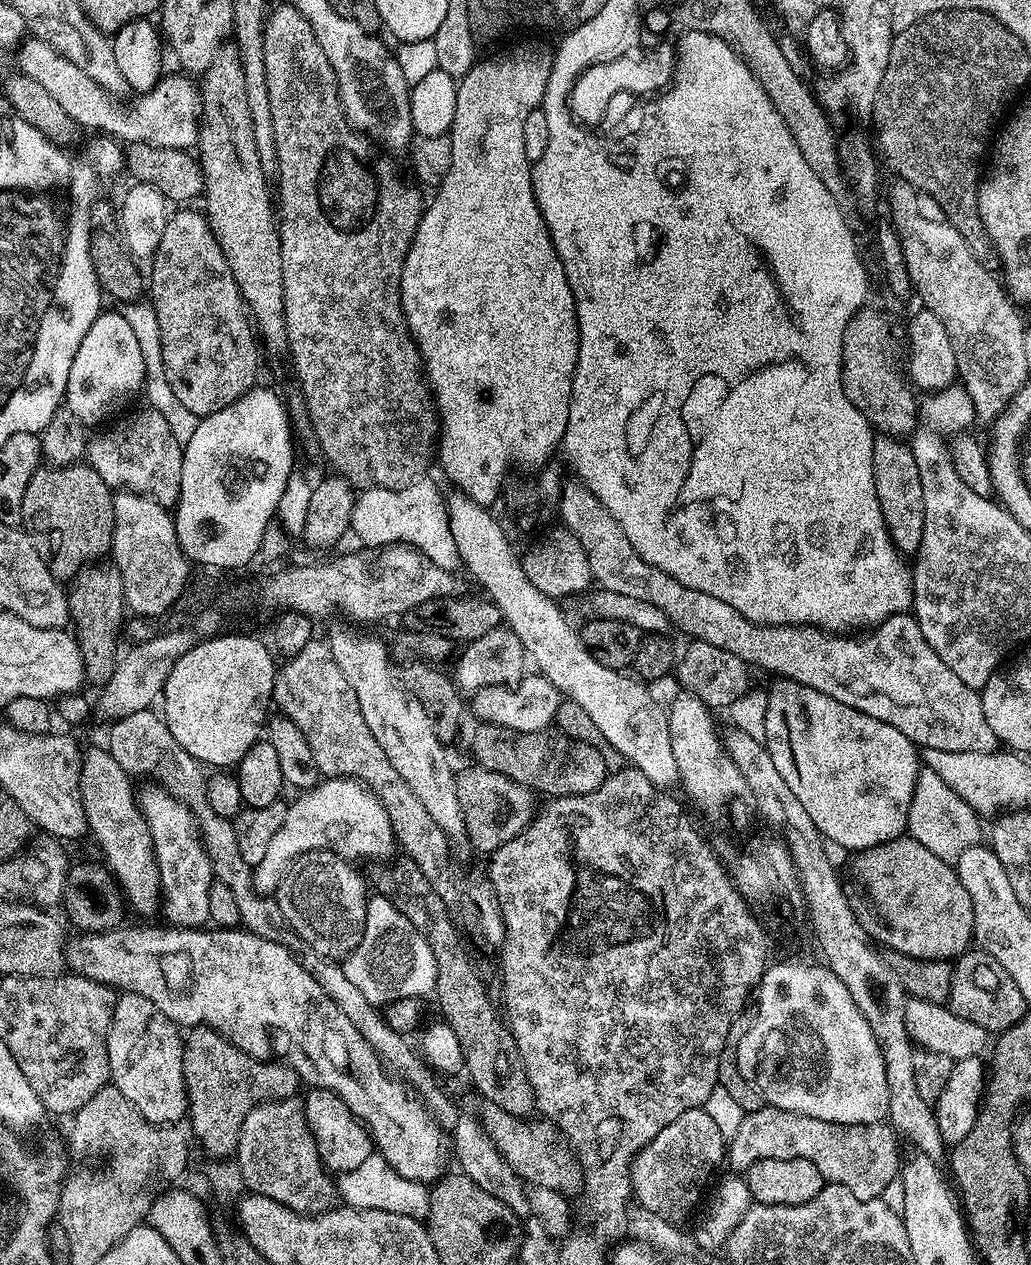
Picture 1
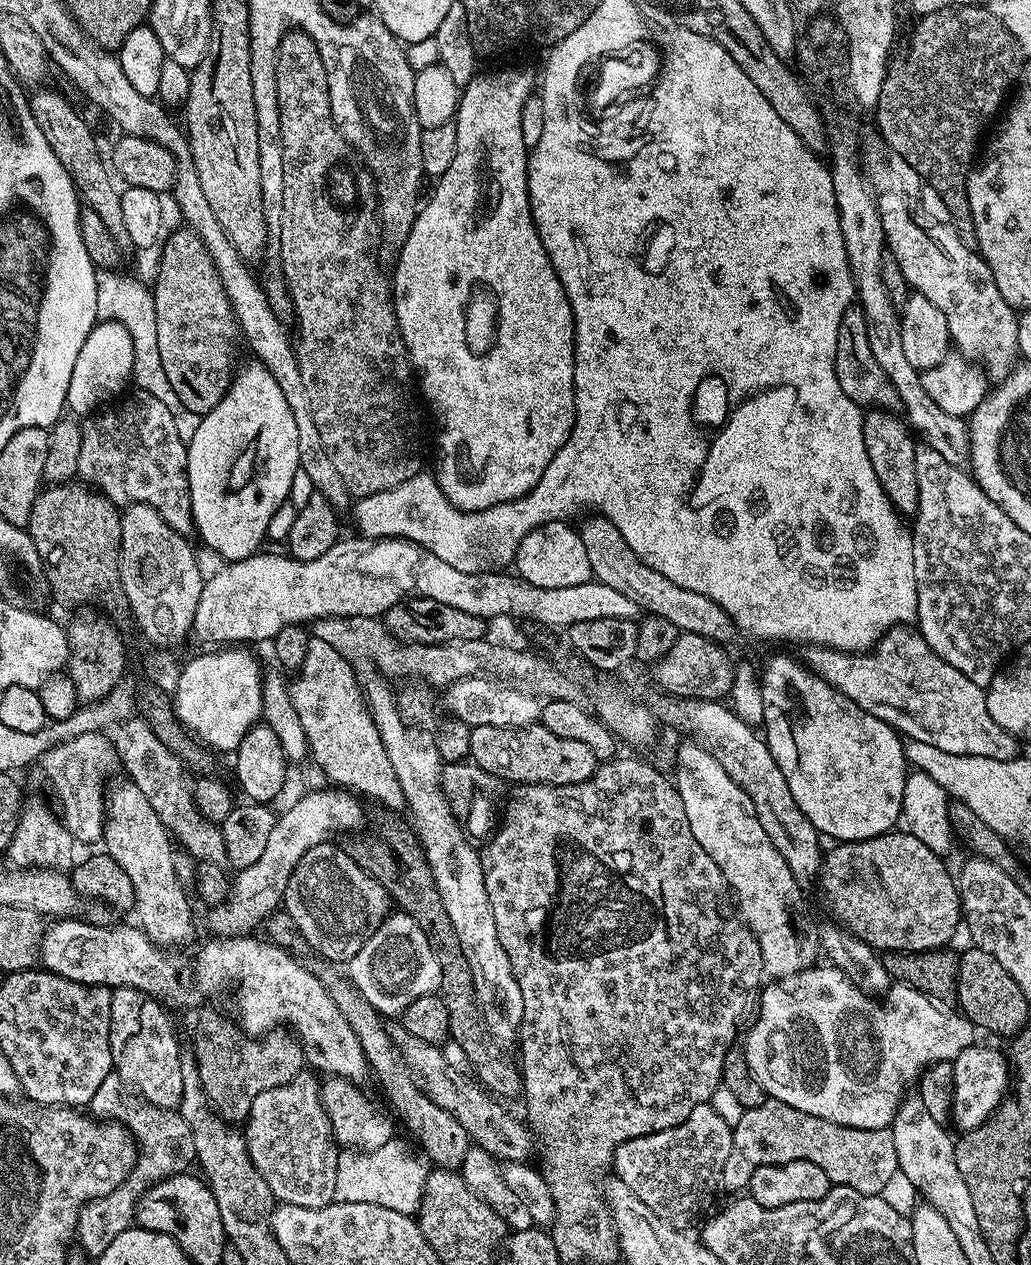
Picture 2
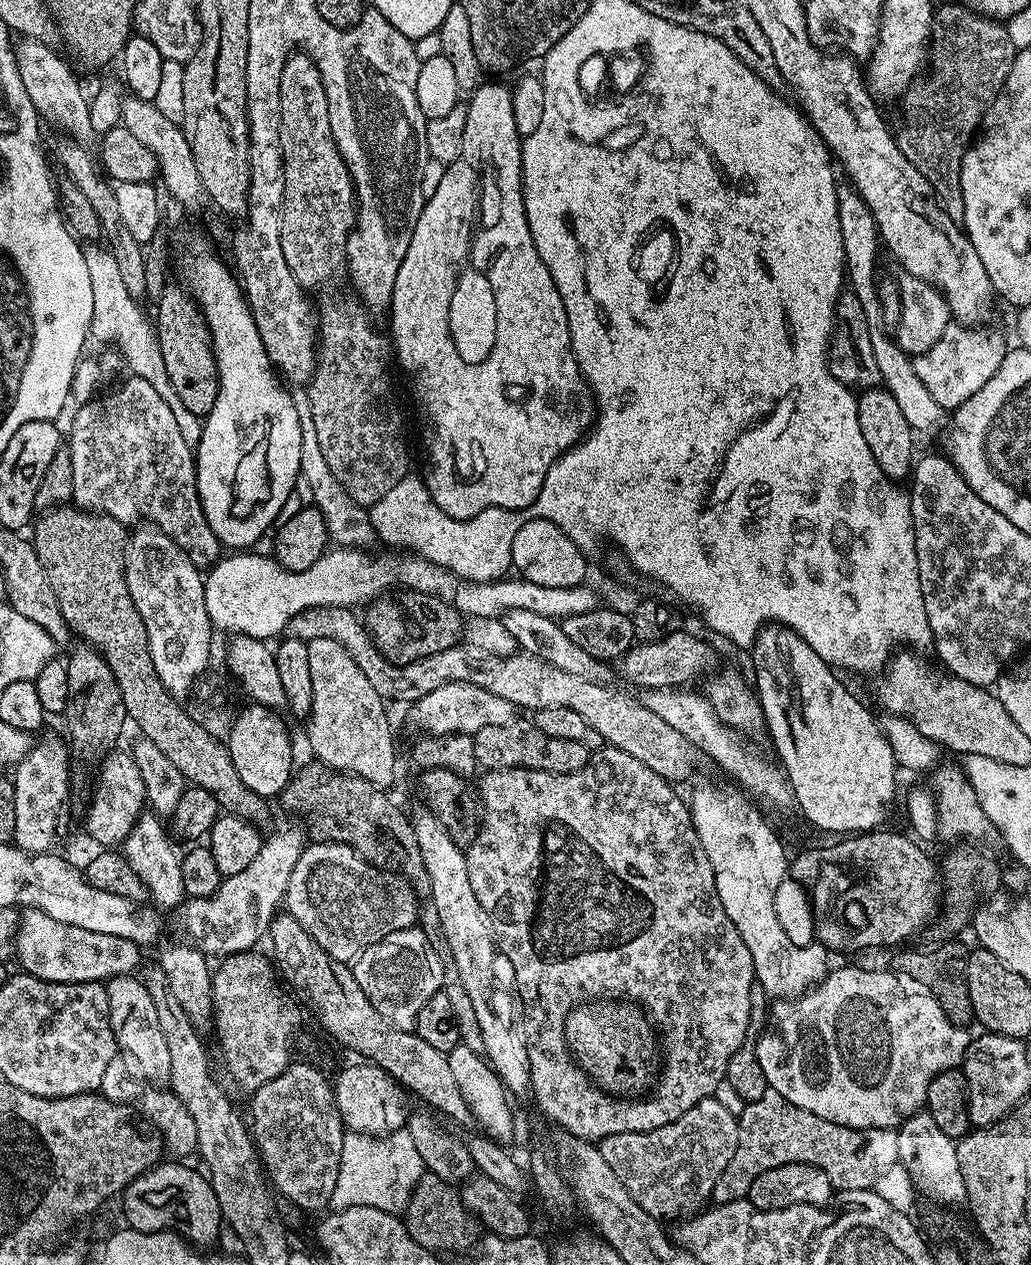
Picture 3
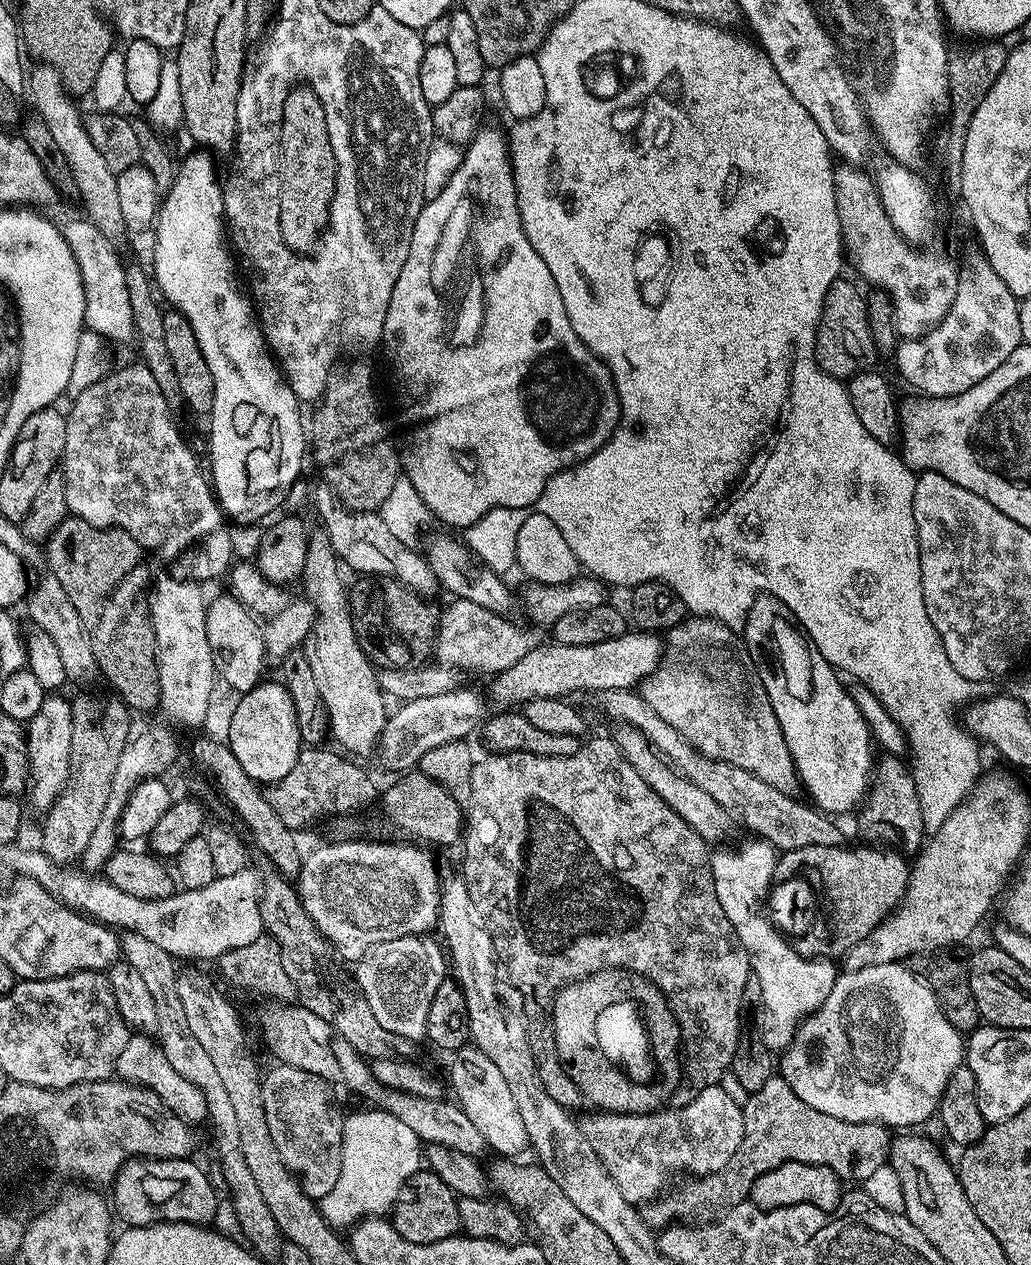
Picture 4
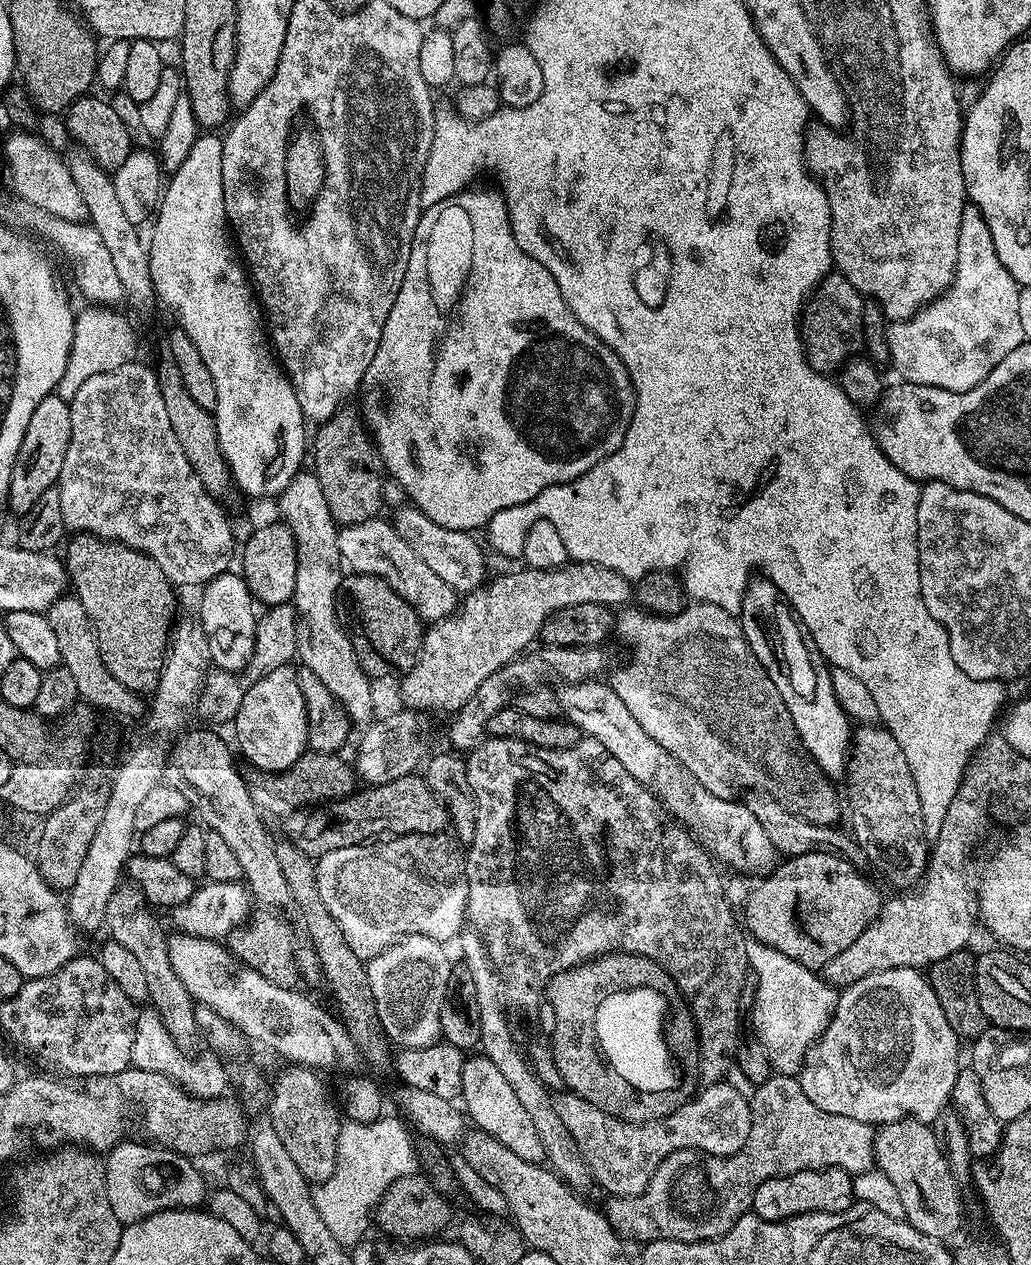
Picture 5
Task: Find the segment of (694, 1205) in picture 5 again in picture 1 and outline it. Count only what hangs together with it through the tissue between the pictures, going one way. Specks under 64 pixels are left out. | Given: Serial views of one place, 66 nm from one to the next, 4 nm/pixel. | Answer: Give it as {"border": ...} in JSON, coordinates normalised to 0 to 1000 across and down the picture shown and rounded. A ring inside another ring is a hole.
{"border":[[[742,874],[722,881],[716,896],[705,902],[704,920],[710,925],[725,925],[731,919],[739,919],[739,915],[782,915],[782,919],[793,922],[802,935],[821,938],[833,949],[852,949],[856,946],[859,938],[874,929],[875,913],[869,903],[869,895],[857,887],[797,887],[797,884]]]}

